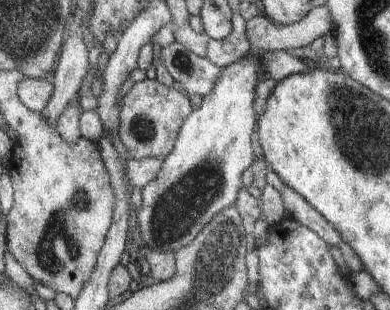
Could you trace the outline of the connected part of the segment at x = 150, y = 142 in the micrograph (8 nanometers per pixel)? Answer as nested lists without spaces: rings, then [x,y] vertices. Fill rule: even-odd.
[[[155,79],[136,82],[129,95],[122,98],[119,137],[131,159],[165,158],[173,152],[181,124],[196,105],[183,92]]]

